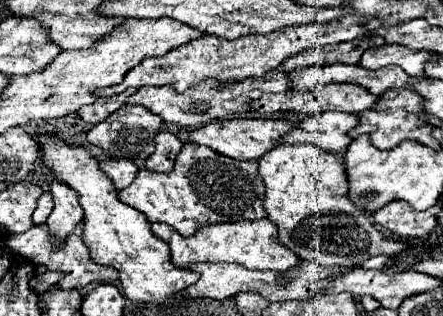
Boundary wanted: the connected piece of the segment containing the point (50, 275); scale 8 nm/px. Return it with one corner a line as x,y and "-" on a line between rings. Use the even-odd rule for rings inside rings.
45,271
43,275
37,275
37,279
31,279
31,289
35,289
37,293
43,293
53,283
59,283
63,277
65,277
65,273
61,273
61,271

